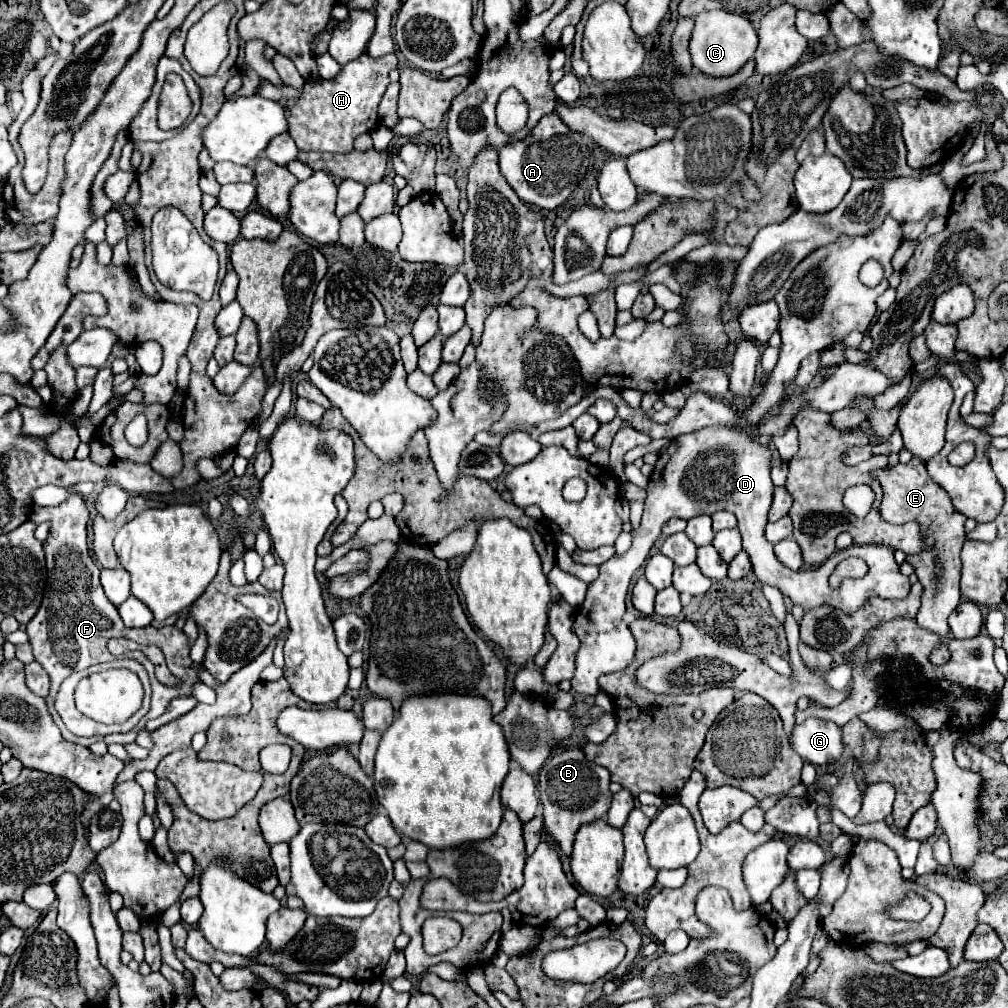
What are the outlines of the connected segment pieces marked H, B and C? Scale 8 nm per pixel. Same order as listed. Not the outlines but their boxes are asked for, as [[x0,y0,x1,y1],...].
[[287,53,395,151],[539,749,611,853],[689,9,757,77]]

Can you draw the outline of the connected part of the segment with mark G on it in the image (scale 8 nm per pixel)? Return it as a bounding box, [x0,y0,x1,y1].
[791,719,843,765]

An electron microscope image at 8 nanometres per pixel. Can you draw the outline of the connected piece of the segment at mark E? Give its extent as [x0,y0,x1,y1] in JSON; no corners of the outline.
[871,457,965,635]

